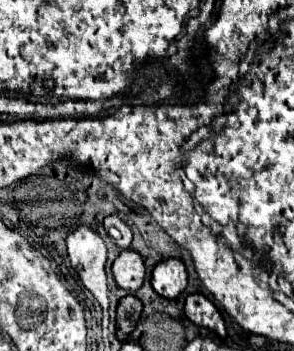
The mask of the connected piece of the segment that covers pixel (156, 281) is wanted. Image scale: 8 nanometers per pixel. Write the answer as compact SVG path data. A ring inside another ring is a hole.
M169 258L169 260L163 260L155 266L153 270L153 276L151 276L151 284L153 284L153 290L163 296L163 298L177 298L185 286L187 286L187 270L185 270L185 264L177 258Z

